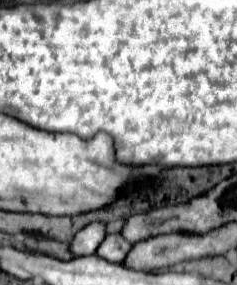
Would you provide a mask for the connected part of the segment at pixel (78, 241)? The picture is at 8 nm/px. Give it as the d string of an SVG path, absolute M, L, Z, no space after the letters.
M93 222L73 236L73 240L69 244L69 252L73 256L91 256L91 254L95 254L97 246L103 242L103 238L105 238L105 224Z

